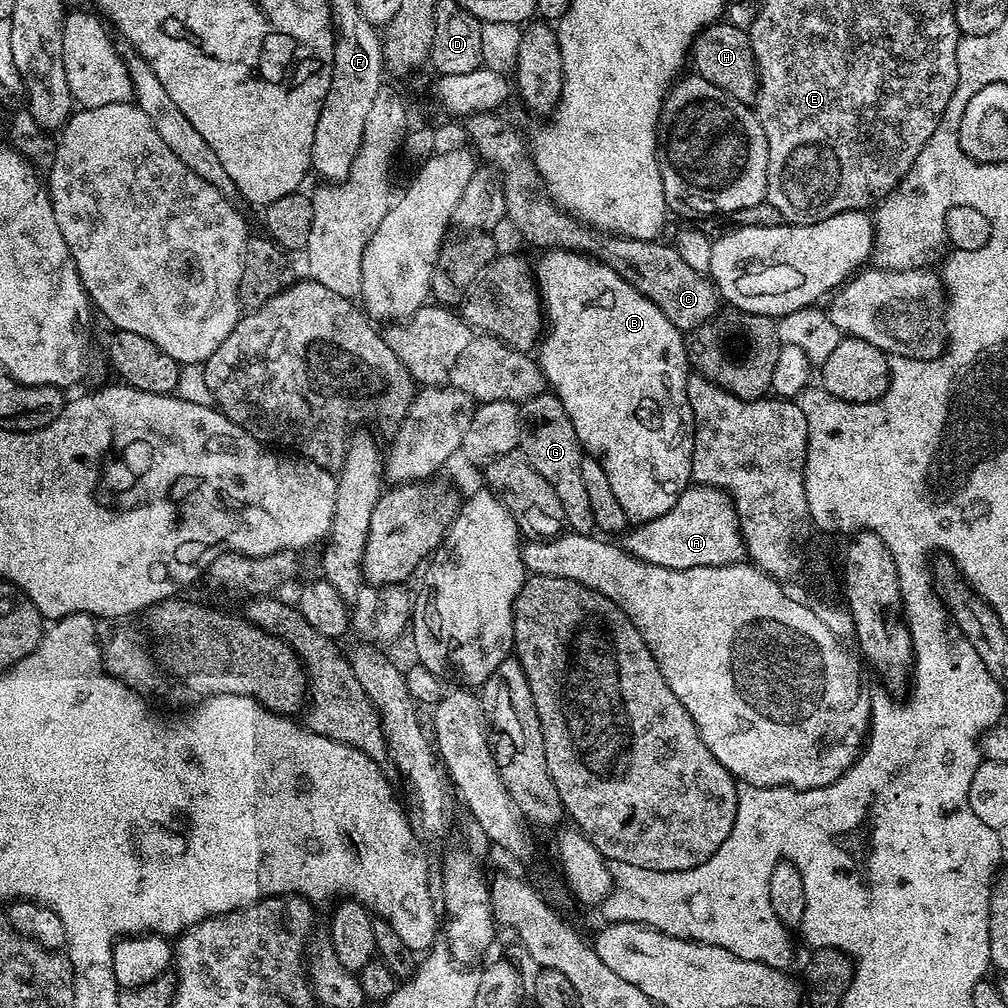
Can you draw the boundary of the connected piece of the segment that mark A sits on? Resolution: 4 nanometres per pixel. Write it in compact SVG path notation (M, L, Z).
M693 483L662 514L645 524L636 524L622 536L622 547L634 558L670 570L698 566L726 566L745 559L746 549L732 500L720 488Z

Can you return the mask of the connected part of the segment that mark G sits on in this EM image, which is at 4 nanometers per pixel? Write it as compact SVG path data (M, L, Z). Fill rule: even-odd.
M551 391L539 392L534 398L520 404L520 448L526 454L530 466L550 482L562 510L566 510L566 525L571 531L592 534L597 531L594 514L590 507L590 498L586 485L582 482L582 458L585 453L574 434L574 422L566 414L566 406Z

